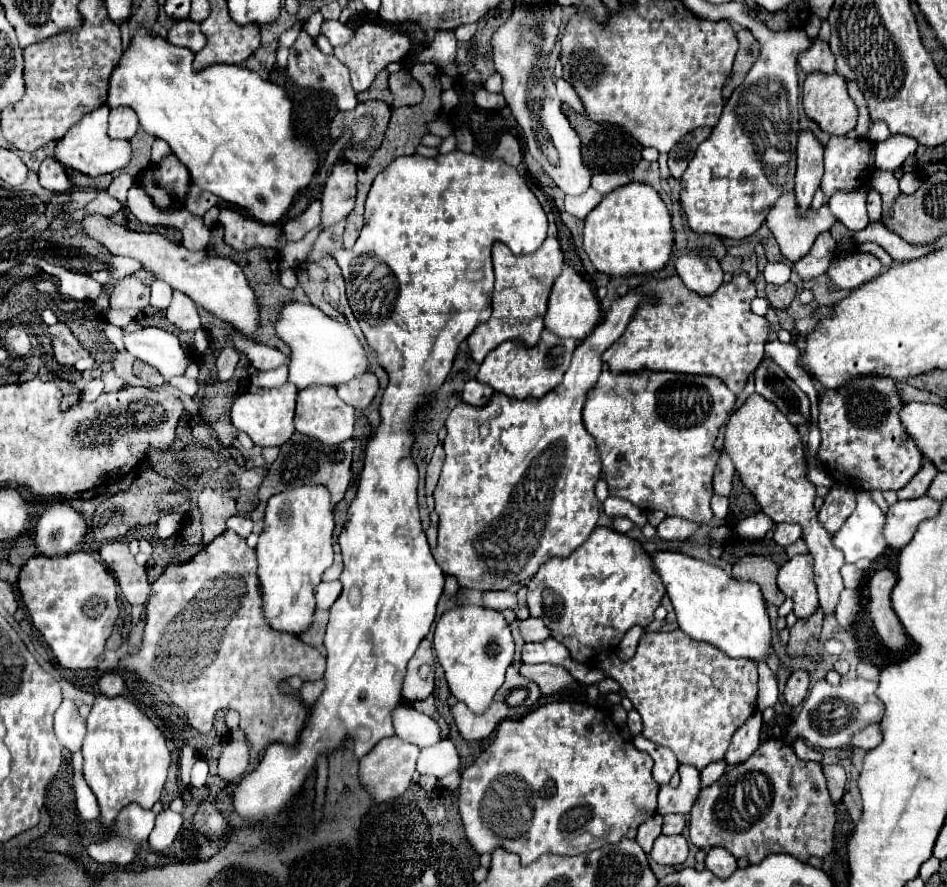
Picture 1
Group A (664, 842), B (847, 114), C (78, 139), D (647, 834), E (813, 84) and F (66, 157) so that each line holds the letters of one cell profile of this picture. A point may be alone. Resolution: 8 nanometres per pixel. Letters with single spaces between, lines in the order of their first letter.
A
B E
C F
D

